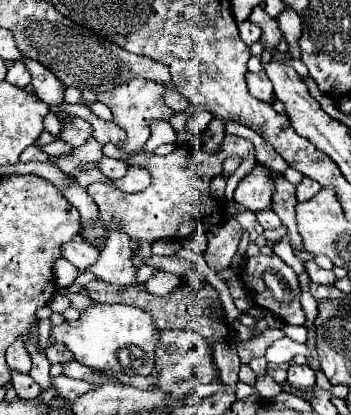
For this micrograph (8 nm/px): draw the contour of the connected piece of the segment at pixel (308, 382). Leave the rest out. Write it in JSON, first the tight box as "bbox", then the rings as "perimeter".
{"bbox":[289,365,315,387],"perimeter":[[[291,365],[289,367],[289,383],[293,387],[313,387],[315,371],[309,365]]]}

